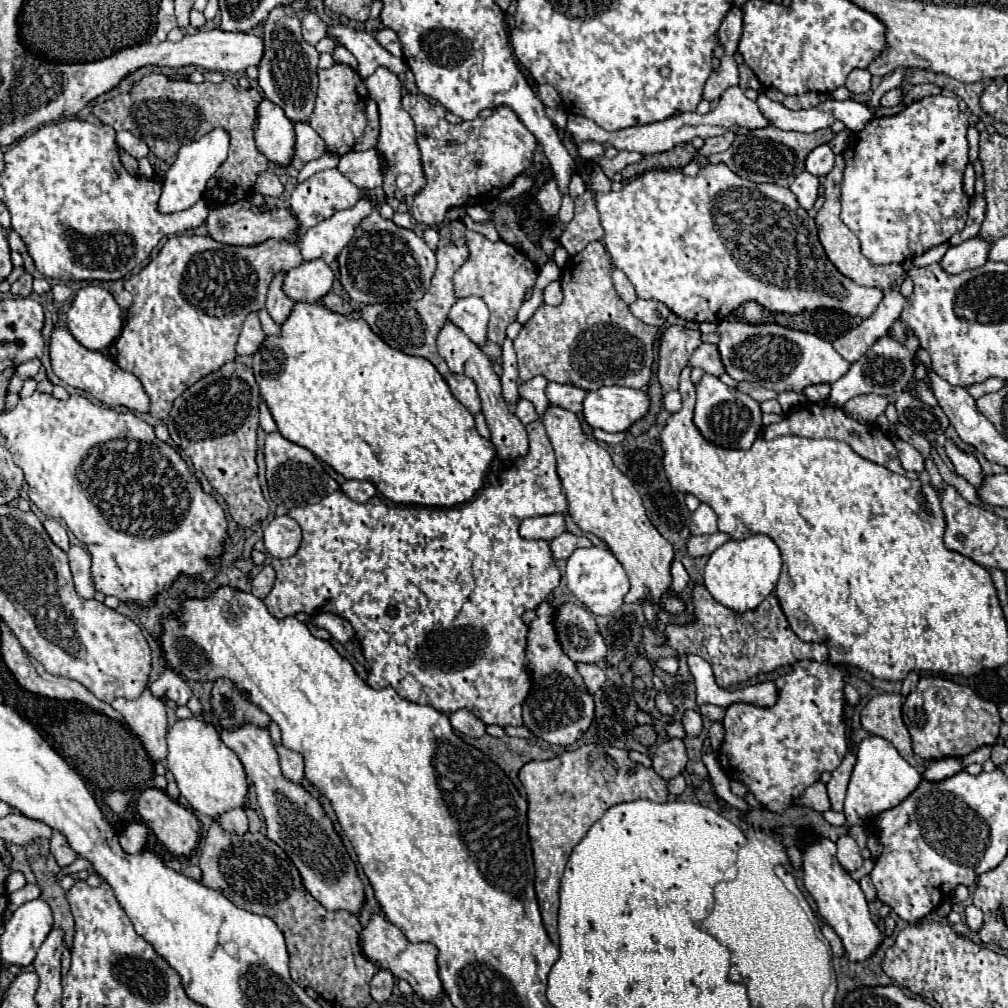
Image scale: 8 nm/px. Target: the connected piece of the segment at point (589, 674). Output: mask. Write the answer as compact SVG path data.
M577 663L577 671L583 677L583 683L587 687L589 693L595 693L597 689L603 687L605 683L605 673L597 667L597 665L589 665L589 663Z

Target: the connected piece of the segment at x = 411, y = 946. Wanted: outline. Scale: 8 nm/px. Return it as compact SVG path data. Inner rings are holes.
M373 915L369 925L361 931L361 947L363 947L363 953L371 961L377 961L381 969L391 971L397 979L405 979L413 987L413 993L419 995L425 1003L437 1005L443 1001L445 989L443 989L443 981L439 977L439 963L437 963L439 949L435 945L409 943L405 939L405 935L393 923L389 923L383 915Z

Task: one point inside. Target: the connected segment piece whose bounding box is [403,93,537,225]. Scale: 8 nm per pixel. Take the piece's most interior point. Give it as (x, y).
(471, 163)

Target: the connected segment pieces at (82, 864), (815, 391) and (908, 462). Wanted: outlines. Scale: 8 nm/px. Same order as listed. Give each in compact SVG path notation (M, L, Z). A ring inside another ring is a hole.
M78 858L72 864L61 868L61 870L56 874L56 879L60 880L68 873L78 873L80 871L87 870L90 867L91 864L87 860Z
M827 383L809 385L809 387L803 391L803 395L807 395L809 401L825 401L825 399L829 397L829 393L831 393L831 385L827 385Z
M895 439L893 443L895 443L897 451L899 451L899 461L901 461L905 471L915 471L915 473L923 471L923 457L913 445L909 445L909 443L901 441L901 439Z

